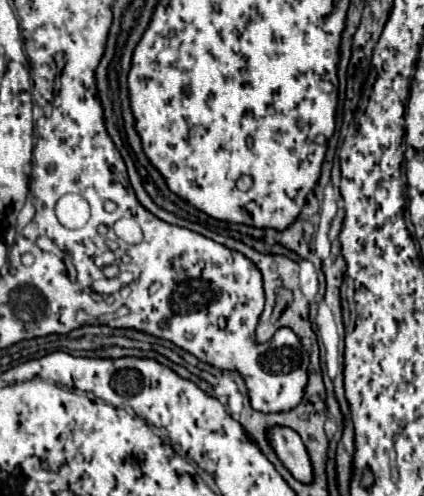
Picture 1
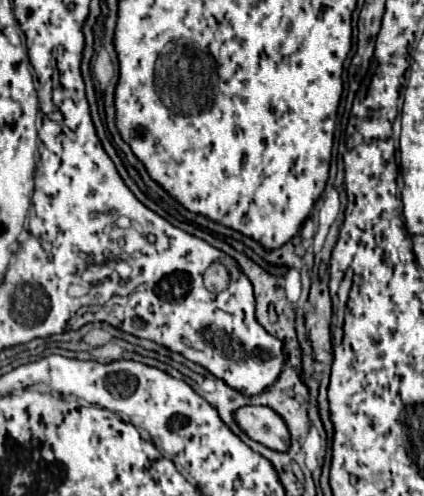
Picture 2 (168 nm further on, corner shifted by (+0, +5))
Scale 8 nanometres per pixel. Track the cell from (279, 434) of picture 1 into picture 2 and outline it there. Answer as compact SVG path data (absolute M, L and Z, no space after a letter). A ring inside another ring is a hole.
M249 405L239 409L237 425L253 441L259 441L273 451L285 453L285 449L289 449L289 429L285 429L285 421L281 421L281 417L269 407Z

